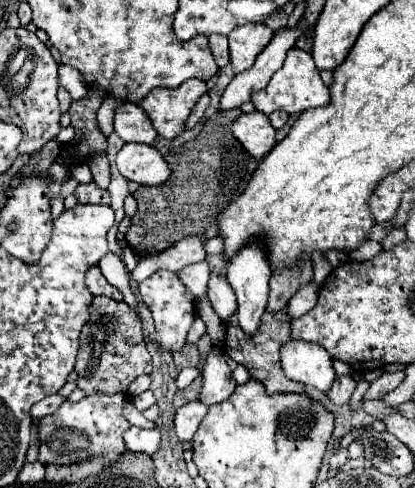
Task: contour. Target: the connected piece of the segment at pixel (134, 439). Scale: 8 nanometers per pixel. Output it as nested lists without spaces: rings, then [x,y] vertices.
[[[129,427],[123,433],[123,441],[125,441],[125,449],[133,451],[133,453],[147,453],[153,455],[159,447],[161,435],[157,429],[139,429],[139,427]]]

